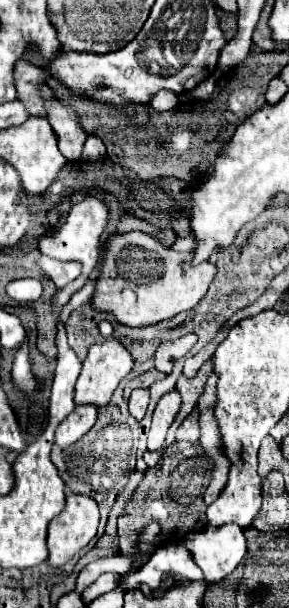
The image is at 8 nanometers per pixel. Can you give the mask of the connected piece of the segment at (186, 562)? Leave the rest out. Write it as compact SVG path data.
M179 542L159 547L147 565L143 565L139 571L123 576L119 586L126 592L144 583L149 585L152 591L156 591L160 588L165 573L175 575L179 581L203 581L203 573L199 571L199 567L195 567L191 555L187 555L184 544Z

